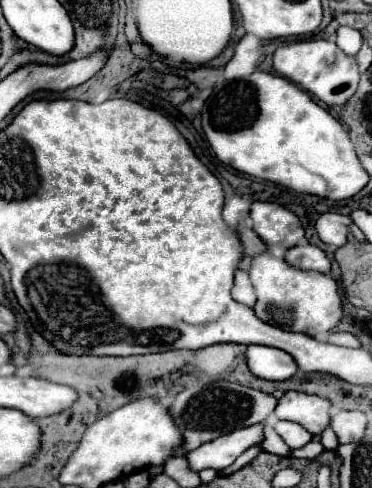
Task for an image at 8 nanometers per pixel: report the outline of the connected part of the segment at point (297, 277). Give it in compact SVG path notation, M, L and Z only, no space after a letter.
M263 252L253 258L249 278L257 294L257 304L253 310L257 318L271 326L317 336L335 328L337 320L341 320L341 296L337 282L329 274L301 272L289 268L289 264L285 264L281 258L275 258L271 252Z

